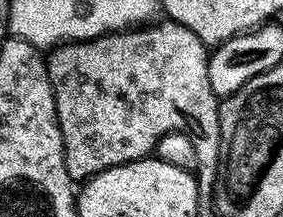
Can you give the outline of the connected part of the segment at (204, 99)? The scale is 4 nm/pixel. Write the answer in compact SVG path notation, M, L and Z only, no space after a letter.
M169 20L161 21L141 28L107 32L100 38L91 38L89 42L63 44L49 51L46 67L54 84L68 176L75 183L85 183L87 178L93 178L110 166L139 162L157 147L165 134L173 132L187 134L192 140L201 193L213 195L220 169L222 129L218 123L220 102L206 79L208 47L199 40L196 32Z

